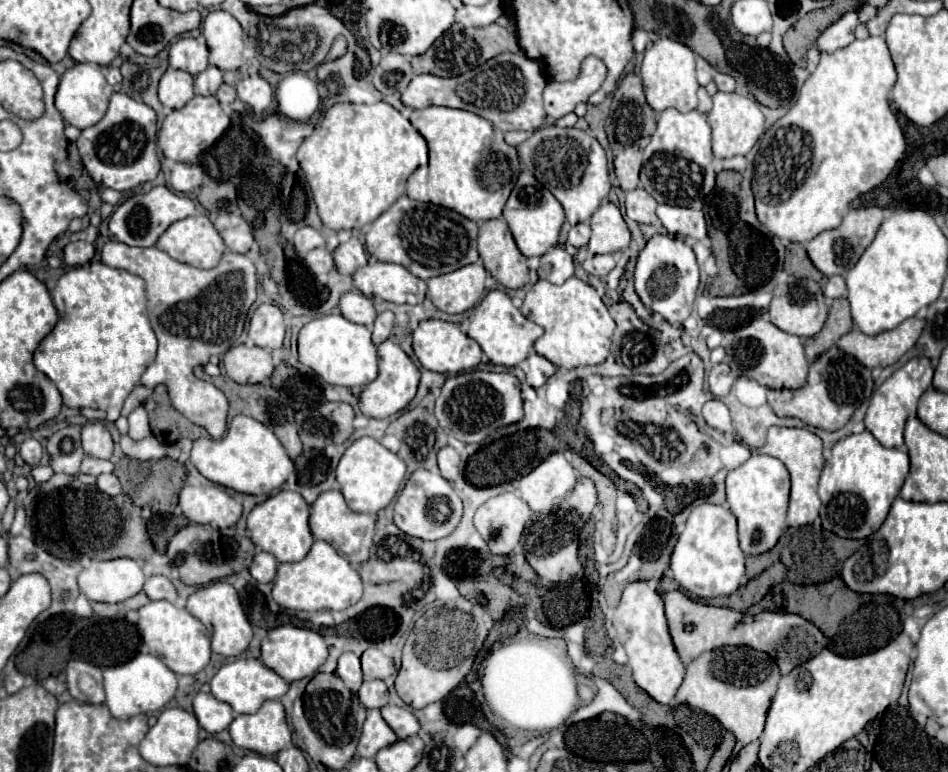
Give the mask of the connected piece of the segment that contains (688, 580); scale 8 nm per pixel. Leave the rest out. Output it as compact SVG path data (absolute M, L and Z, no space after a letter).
M702 503L690 513L664 576L674 579L684 591L700 599L730 595L740 587L740 579L744 577L744 553L738 545L736 517L732 517L726 505Z

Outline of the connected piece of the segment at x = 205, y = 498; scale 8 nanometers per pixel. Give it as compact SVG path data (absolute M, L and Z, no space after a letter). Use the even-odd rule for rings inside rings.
M184 485L178 503L182 515L198 525L212 525L216 529L232 527L240 515L242 505L230 497L222 487L192 487Z

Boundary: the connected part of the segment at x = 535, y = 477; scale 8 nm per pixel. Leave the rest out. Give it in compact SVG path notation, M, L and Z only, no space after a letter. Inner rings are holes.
M552 453L534 471L518 479L516 489L532 511L528 521L534 521L539 513L548 514L554 507L560 507L580 477L562 453Z

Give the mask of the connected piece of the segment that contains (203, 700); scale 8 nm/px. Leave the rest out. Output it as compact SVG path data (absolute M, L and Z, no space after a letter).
M198 693L194 697L192 705L194 705L194 715L196 715L200 727L206 729L208 733L224 731L234 719L232 707L228 703L216 701L212 697L212 693Z

